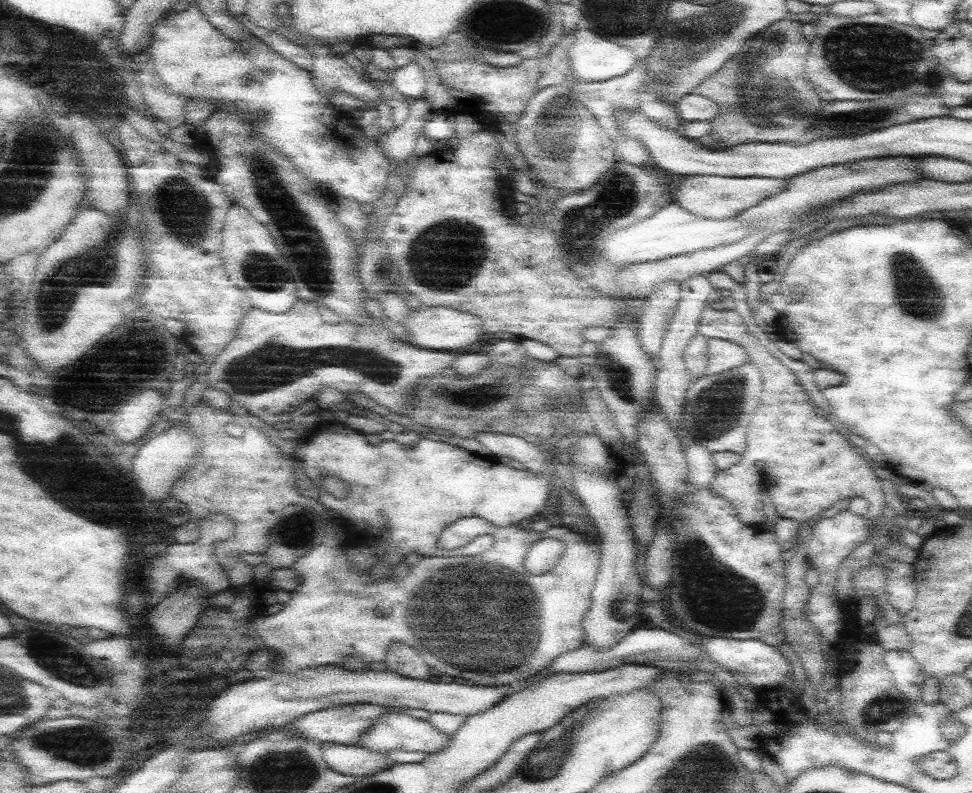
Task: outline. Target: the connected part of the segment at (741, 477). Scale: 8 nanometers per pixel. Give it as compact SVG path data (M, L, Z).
M707 304L699 316L697 334L741 344L763 378L761 402L747 430L747 448L735 466L713 478L711 492L725 498L745 526L763 524L765 514L761 492L765 488L769 490L775 512L781 518L795 520L799 524L823 514L843 498L863 498L867 502L867 514L863 516L871 522L871 526L881 520L883 510L889 508L881 490L881 480L873 474L869 464L851 450L847 438L843 438L847 434L843 430L835 430L825 416L817 416L813 412L813 404L799 386L795 374L787 370L777 356L771 356L751 332L747 332L739 314L729 306Z

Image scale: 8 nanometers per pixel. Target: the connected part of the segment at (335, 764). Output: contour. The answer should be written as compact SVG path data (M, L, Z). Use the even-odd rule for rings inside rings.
M321 742L321 754L327 766L343 776L367 776L389 768L387 760L363 746Z

